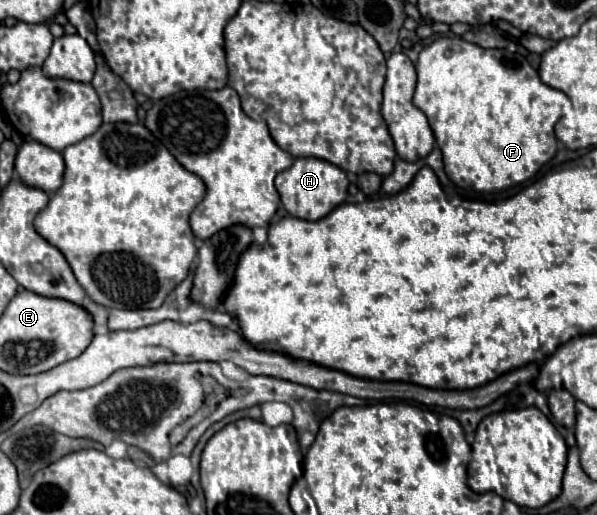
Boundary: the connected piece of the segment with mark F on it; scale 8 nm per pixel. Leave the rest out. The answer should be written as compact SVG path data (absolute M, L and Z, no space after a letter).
M441 36L423 48L415 66L417 88L413 104L429 118L437 146L443 152L445 172L457 186L465 182L479 192L505 190L533 178L535 172L555 156L557 138L553 126L563 116L567 96L543 84L525 56L507 50L483 50L459 36Z

